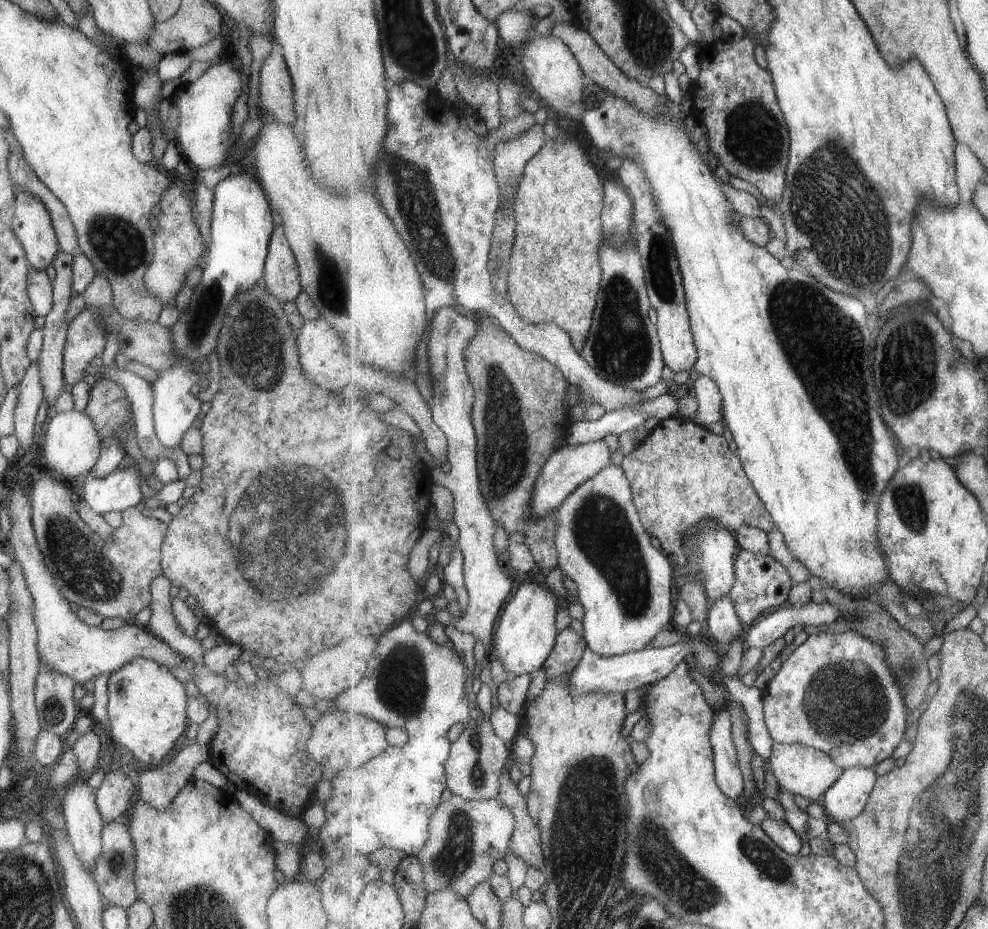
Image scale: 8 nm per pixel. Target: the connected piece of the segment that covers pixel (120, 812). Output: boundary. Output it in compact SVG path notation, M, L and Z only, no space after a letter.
M126 770L107 773L96 789L96 804L104 823L127 816L137 798L136 787Z

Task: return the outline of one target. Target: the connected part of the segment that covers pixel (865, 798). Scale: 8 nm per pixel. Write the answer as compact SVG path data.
M854 766L845 771L825 794L824 808L828 819L849 822L864 814L878 781L875 767Z

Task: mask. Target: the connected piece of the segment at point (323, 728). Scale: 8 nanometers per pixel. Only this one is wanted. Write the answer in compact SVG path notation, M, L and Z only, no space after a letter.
M323 711L312 728L307 749L310 756L321 764L325 771L333 773L344 769L359 769L390 748L388 727L370 716L350 714L344 711Z

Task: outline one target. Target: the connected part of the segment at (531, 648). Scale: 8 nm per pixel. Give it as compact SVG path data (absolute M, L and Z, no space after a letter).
M531 582L521 584L516 596L505 608L500 619L500 628L495 632L494 652L502 658L506 668L515 676L536 673L544 667L552 652L558 646L558 612L560 611L559 594L548 586Z

